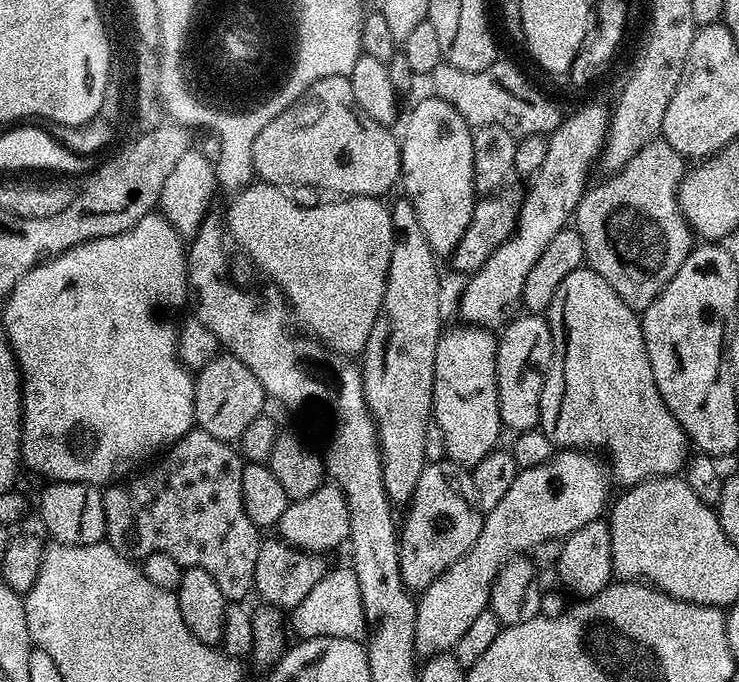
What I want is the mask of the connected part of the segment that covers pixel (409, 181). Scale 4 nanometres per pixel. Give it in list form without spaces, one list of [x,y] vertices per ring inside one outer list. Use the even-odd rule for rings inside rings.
[[[428,94],[412,108],[408,121],[404,124],[404,136],[400,140],[400,179],[399,187],[404,187],[403,195],[411,200],[418,214],[418,226],[426,234],[437,257],[451,257],[452,252],[462,242],[466,226],[476,209],[478,193],[472,179],[473,129],[450,106],[436,95]]]

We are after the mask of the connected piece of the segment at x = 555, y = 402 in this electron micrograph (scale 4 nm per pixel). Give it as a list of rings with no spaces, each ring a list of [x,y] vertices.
[[[581,266],[574,274],[566,274],[562,286],[558,286],[546,319],[552,335],[552,365],[542,386],[540,431],[560,450],[599,450],[610,465],[615,483],[617,480],[624,484],[620,486],[640,484],[656,476],[677,475],[690,459],[690,441],[678,418],[670,414],[654,382],[638,313],[614,294],[614,286],[610,286],[602,274]]]

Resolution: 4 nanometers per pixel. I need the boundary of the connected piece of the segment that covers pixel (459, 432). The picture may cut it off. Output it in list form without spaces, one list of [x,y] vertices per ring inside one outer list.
[[[461,323],[460,328],[441,331],[438,350],[434,354],[434,386],[432,387],[432,420],[442,430],[446,442],[446,456],[454,464],[471,466],[486,454],[496,451],[501,443],[500,411],[498,410],[498,386],[496,385],[497,337],[487,328]]]

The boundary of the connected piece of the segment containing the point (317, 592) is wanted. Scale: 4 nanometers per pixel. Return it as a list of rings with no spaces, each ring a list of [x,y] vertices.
[[[333,567],[324,575],[322,582],[314,585],[314,590],[298,602],[298,606],[291,609],[290,628],[297,632],[300,640],[310,638],[350,638],[363,641],[368,623],[366,614],[362,610],[362,590],[358,590],[358,578],[351,567]]]

